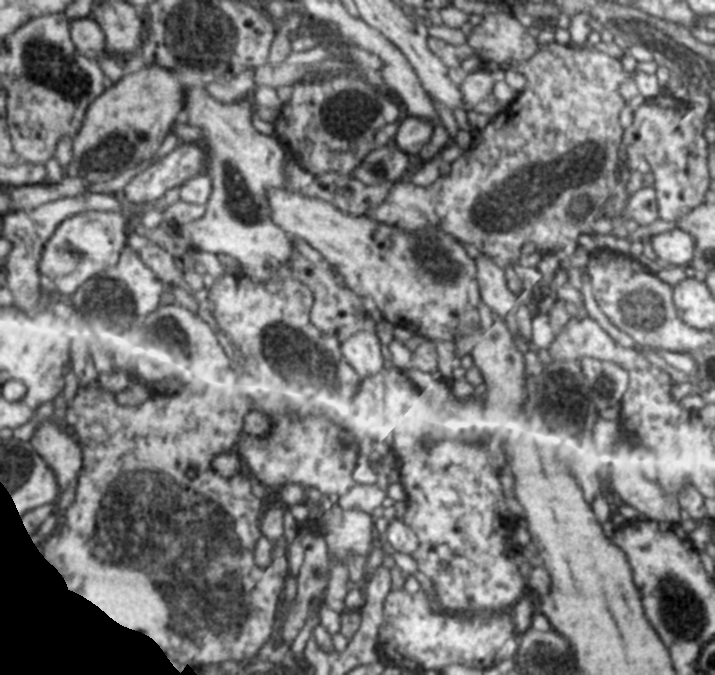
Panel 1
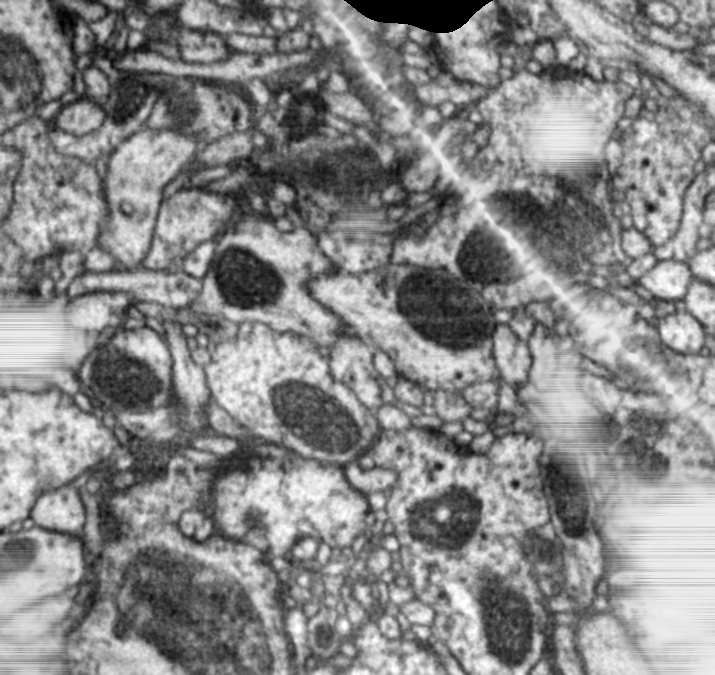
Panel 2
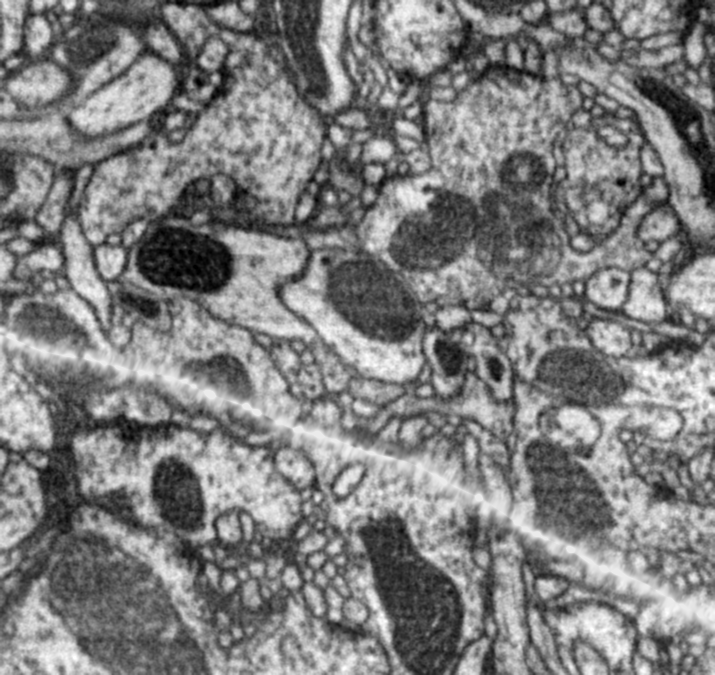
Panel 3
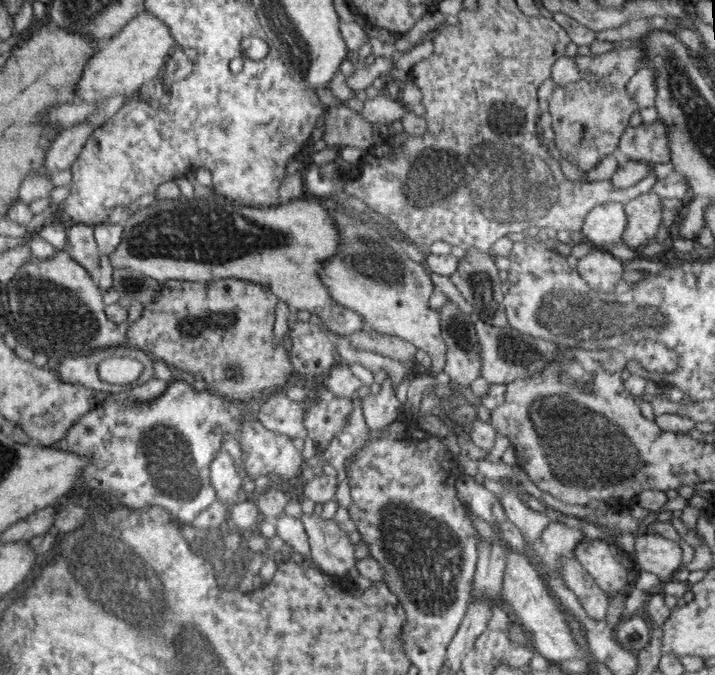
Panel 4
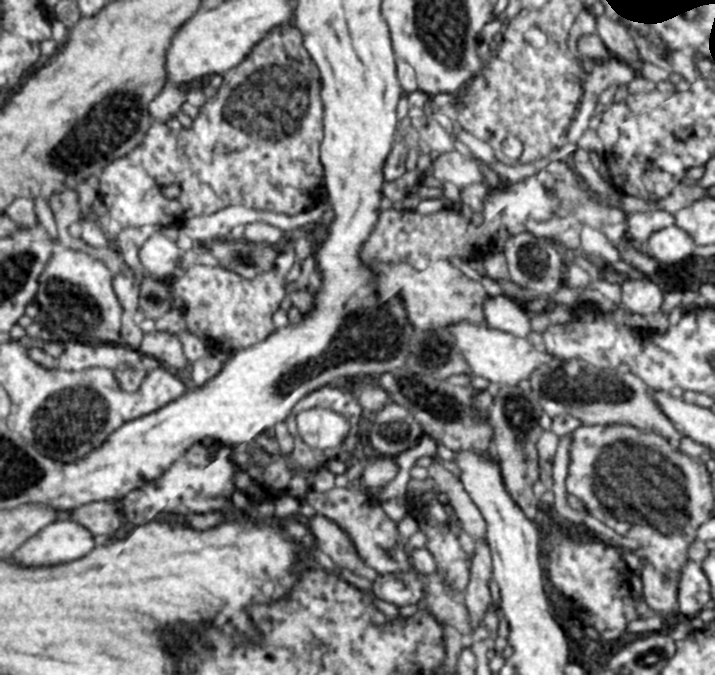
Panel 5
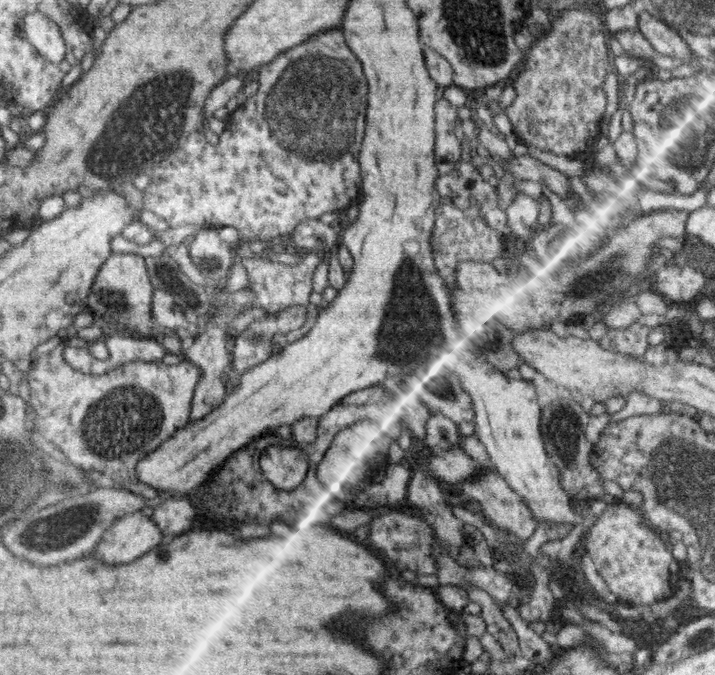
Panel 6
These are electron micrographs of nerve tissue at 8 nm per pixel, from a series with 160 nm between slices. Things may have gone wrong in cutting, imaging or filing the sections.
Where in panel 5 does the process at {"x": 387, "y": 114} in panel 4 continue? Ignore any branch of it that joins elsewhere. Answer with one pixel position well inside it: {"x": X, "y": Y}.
{"x": 452, "y": 167}

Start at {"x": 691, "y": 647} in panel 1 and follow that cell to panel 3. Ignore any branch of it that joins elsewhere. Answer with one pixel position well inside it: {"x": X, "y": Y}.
{"x": 614, "y": 636}

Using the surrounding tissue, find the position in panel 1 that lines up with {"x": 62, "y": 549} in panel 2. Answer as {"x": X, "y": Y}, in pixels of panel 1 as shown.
{"x": 50, "y": 463}

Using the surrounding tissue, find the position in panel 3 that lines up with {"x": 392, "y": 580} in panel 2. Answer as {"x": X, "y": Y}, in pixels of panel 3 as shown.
{"x": 317, "y": 574}

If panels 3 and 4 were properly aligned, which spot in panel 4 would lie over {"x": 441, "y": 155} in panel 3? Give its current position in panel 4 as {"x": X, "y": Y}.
{"x": 426, "y": 109}

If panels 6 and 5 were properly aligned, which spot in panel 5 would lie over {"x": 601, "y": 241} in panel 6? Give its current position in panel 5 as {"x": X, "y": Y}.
{"x": 569, "y": 249}

